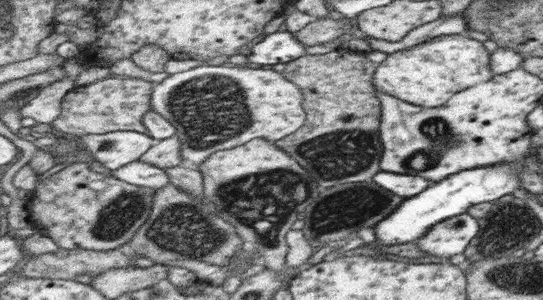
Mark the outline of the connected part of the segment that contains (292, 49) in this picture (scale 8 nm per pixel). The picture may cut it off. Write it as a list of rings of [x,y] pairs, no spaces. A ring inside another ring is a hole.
[[[276,31],[267,35],[257,44],[251,46],[251,53],[247,54],[249,63],[257,65],[288,64],[303,57],[307,46],[300,43],[291,31]]]

